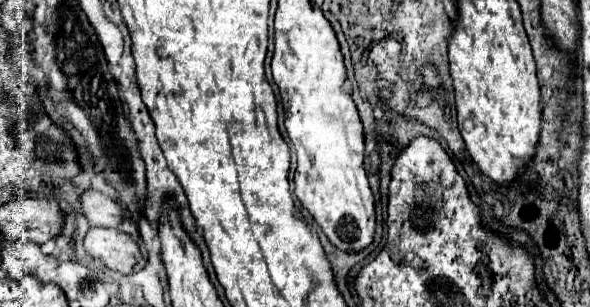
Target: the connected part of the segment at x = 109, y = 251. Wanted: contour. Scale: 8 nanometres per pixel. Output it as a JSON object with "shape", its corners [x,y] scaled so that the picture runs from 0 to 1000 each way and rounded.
{"shape":[[[153,743],[142,769],[142,808],[153,834],[173,847],[180,873],[203,893],[220,893],[220,879],[234,886],[247,866],[234,795],[197,743]]]}

